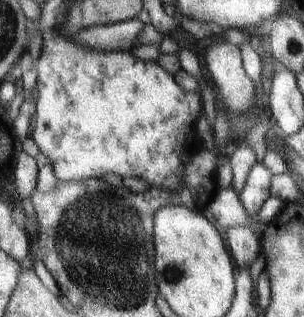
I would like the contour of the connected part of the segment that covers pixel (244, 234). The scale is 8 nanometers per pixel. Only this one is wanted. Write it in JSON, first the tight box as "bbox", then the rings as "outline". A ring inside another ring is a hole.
{"bbox":[226,227,260,270],"outline":[[[234,227],[226,230],[228,246],[234,256],[237,270],[246,269],[256,258],[260,248],[258,234],[252,227]]]}

